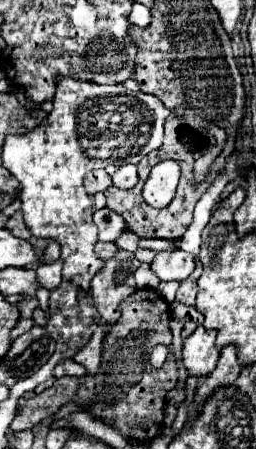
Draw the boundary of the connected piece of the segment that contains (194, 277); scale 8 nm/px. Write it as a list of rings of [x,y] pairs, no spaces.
[[[199,258],[195,260],[196,267],[194,271],[190,273],[188,279],[182,281],[182,285],[180,285],[178,293],[176,293],[176,301],[178,301],[178,303],[184,303],[184,305],[194,305],[194,303],[196,303],[196,293],[198,293],[196,281],[198,281],[198,277],[200,277],[200,273],[202,273],[202,263]]]

